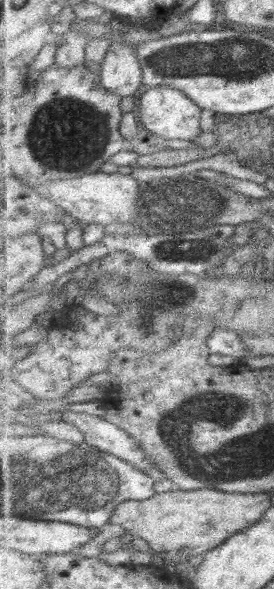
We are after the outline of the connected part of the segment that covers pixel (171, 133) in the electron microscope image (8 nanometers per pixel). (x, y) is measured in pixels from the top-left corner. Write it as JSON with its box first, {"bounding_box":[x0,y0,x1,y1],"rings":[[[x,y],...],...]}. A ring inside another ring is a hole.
{"bounding_box":[138,86,204,140],"rings":[[[172,86],[149,89],[140,100],[138,112],[142,126],[167,140],[195,140],[204,133],[201,129],[203,108],[187,93]]]}

